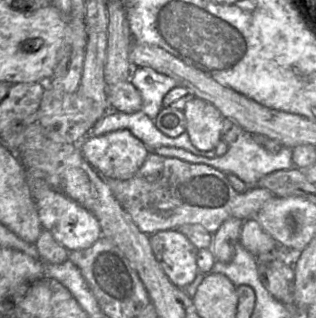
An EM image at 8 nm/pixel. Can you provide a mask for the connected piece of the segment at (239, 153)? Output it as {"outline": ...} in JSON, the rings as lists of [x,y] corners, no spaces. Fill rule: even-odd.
{"outline":[[[243,131],[238,138],[229,145],[228,151],[223,156],[208,158],[195,155],[188,150],[177,147],[158,147],[152,150],[154,153],[165,156],[178,158],[189,163],[200,163],[212,166],[225,174],[235,174],[249,186],[256,186],[257,182],[265,175],[295,167],[293,164],[293,149],[283,146],[278,153],[271,153],[264,146],[259,145],[253,138],[253,134]]]}

